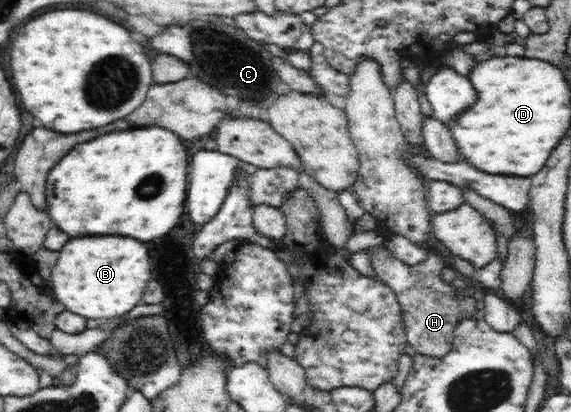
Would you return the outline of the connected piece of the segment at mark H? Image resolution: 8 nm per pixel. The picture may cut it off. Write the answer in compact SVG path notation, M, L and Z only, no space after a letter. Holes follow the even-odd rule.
M376 245L365 250L369 252L375 275L396 293L395 297L401 306L407 342L415 347L417 353L427 357L438 358L449 353L454 342L456 325L462 319L478 316L480 303L458 292L452 284L441 278L442 269L447 265L438 255L430 253L424 262L406 264L398 260L385 246ZM455 294L461 297L454 299Z

